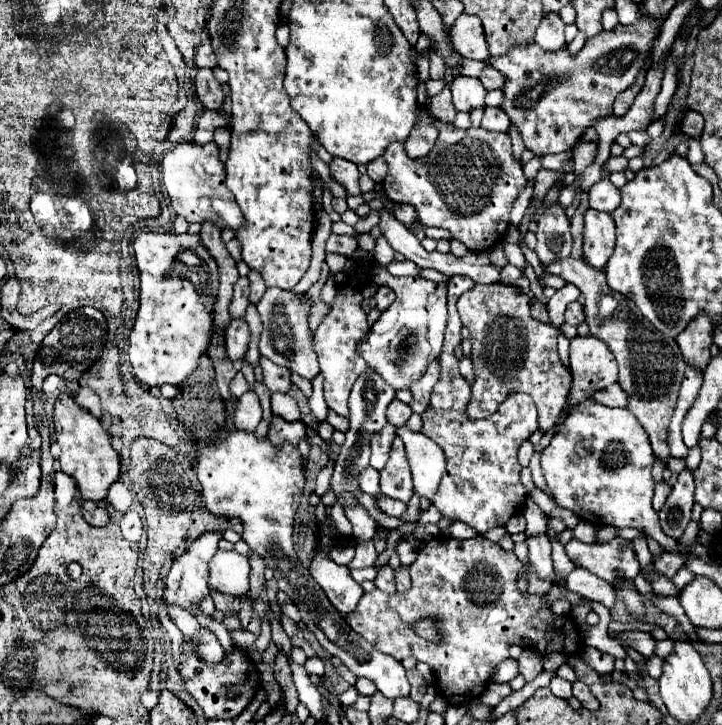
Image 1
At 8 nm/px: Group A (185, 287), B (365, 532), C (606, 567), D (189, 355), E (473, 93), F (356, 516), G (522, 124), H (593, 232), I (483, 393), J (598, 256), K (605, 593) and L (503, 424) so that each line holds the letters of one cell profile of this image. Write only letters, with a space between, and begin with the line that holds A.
A D
B F
C
E
G
H J
I
K
L

